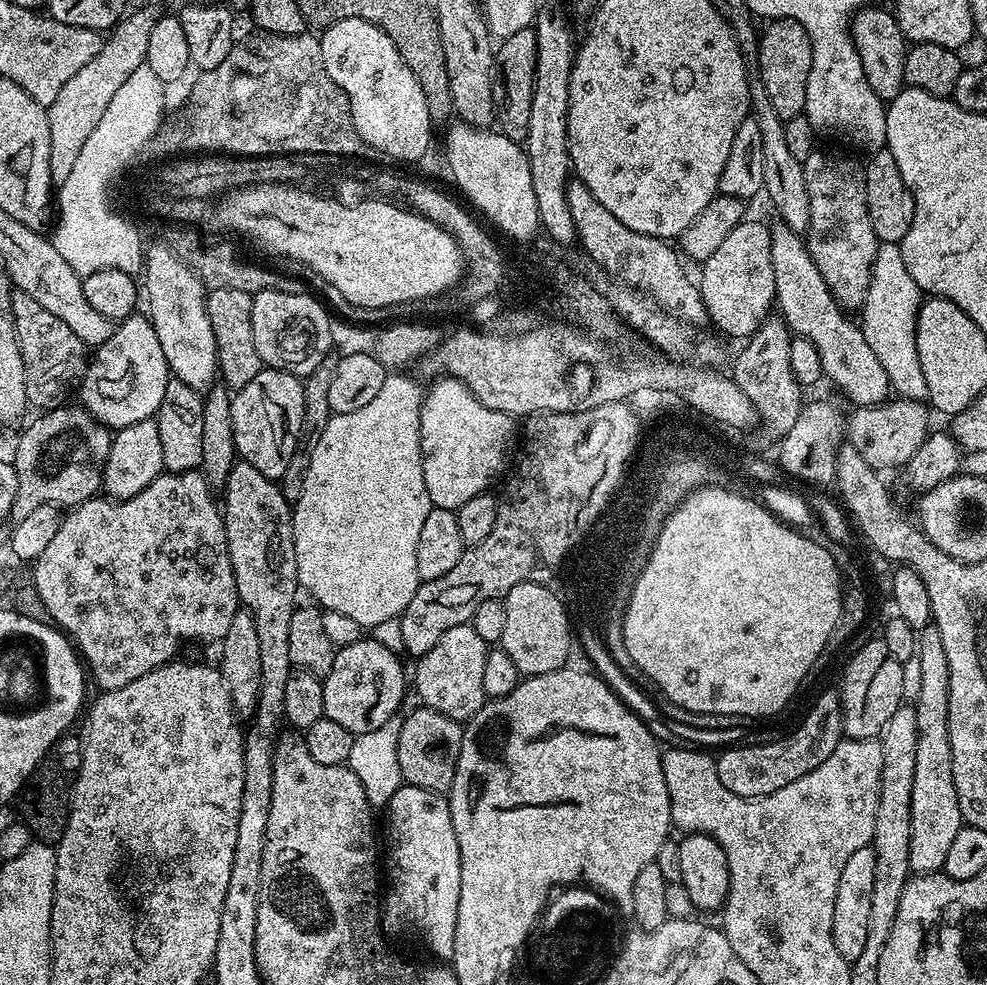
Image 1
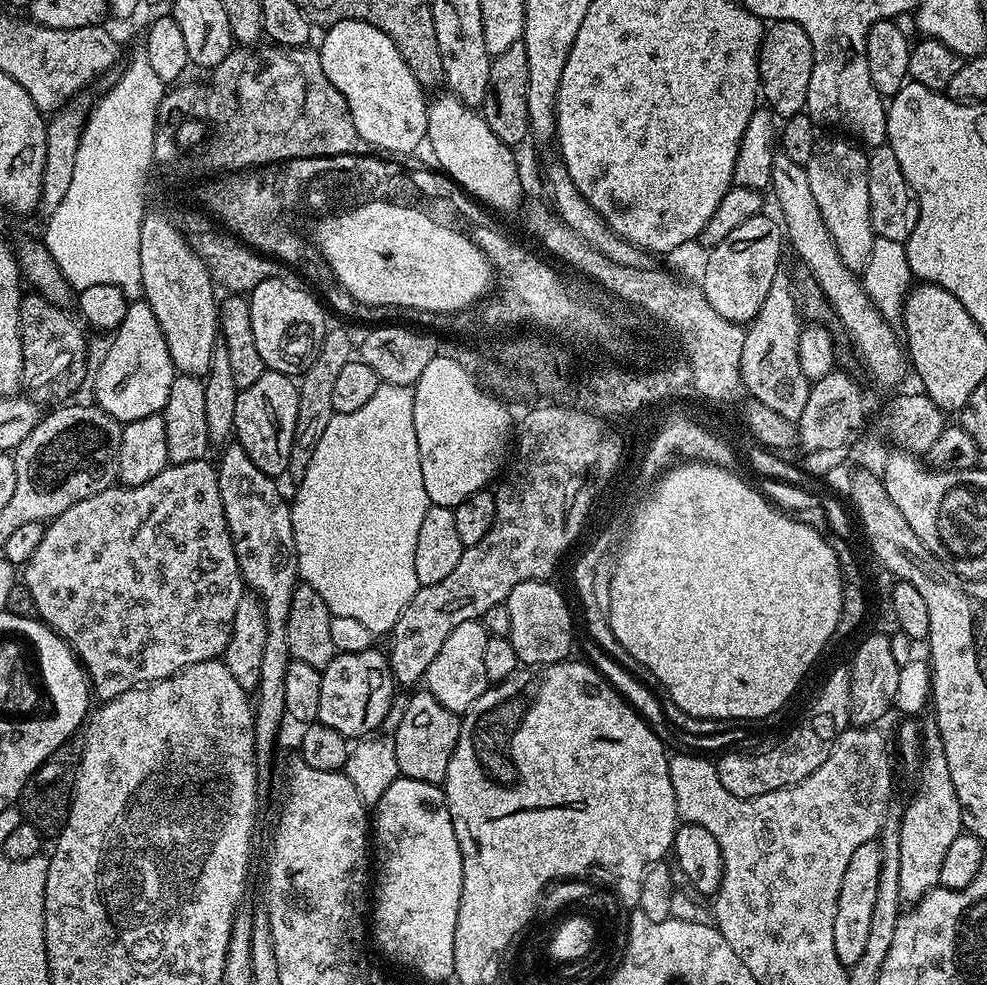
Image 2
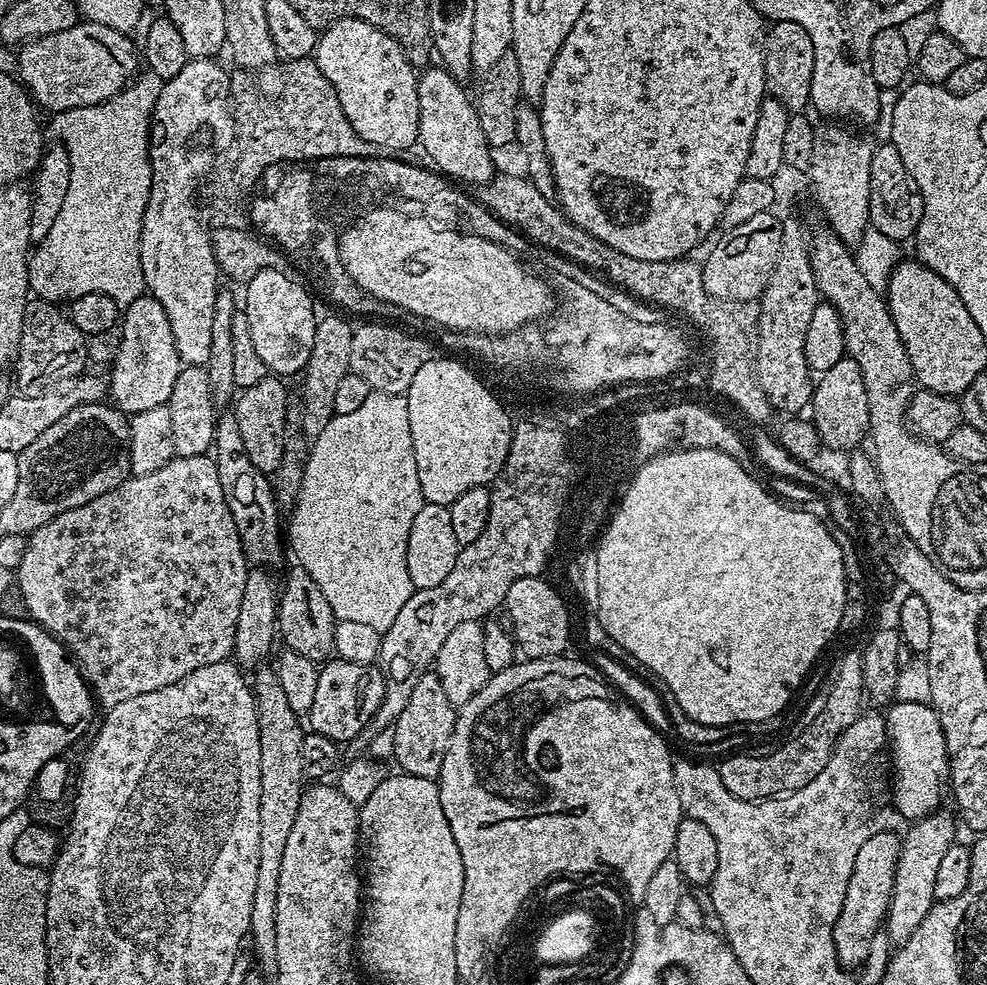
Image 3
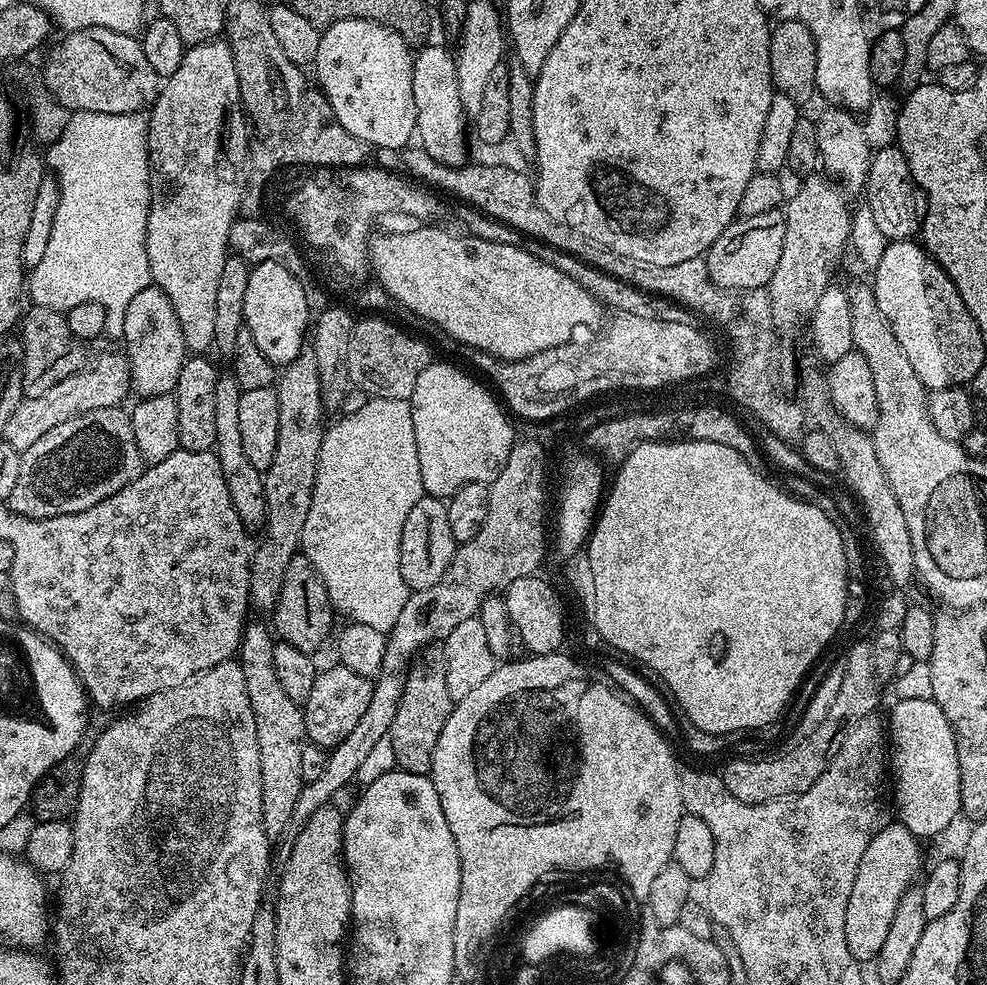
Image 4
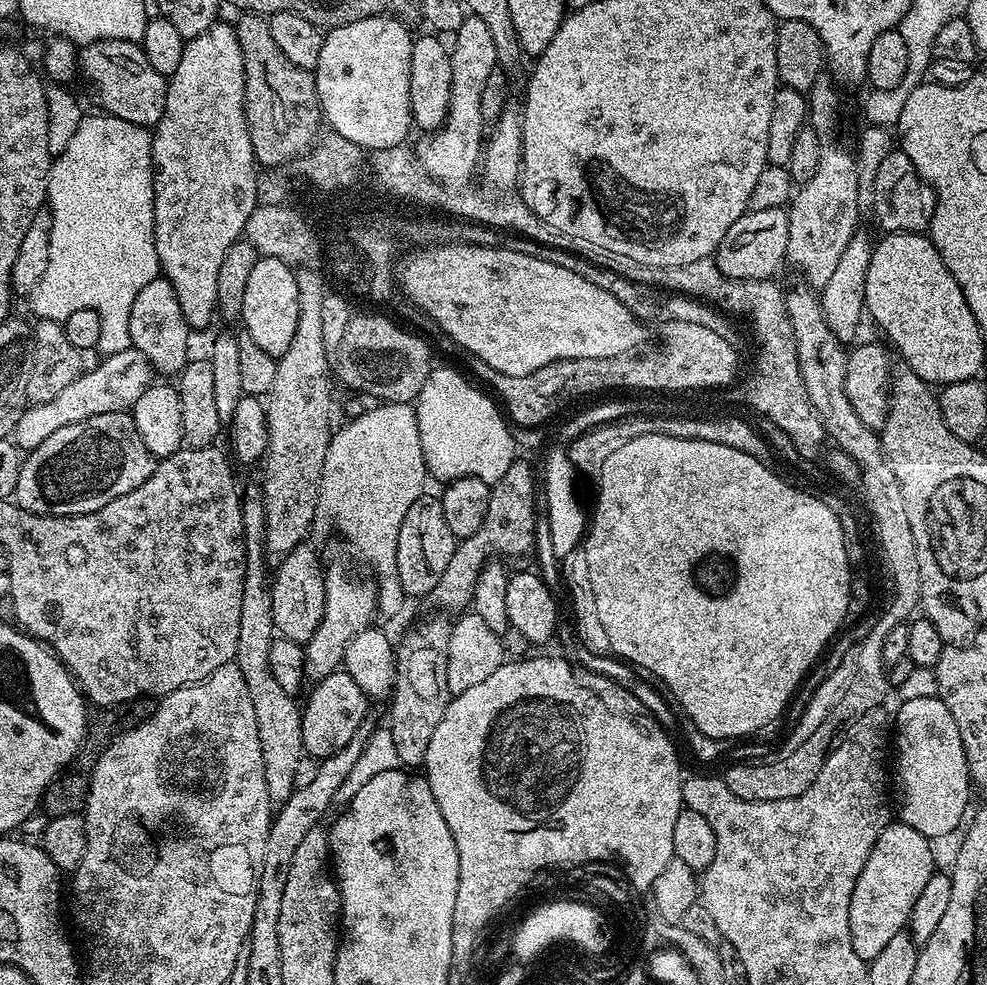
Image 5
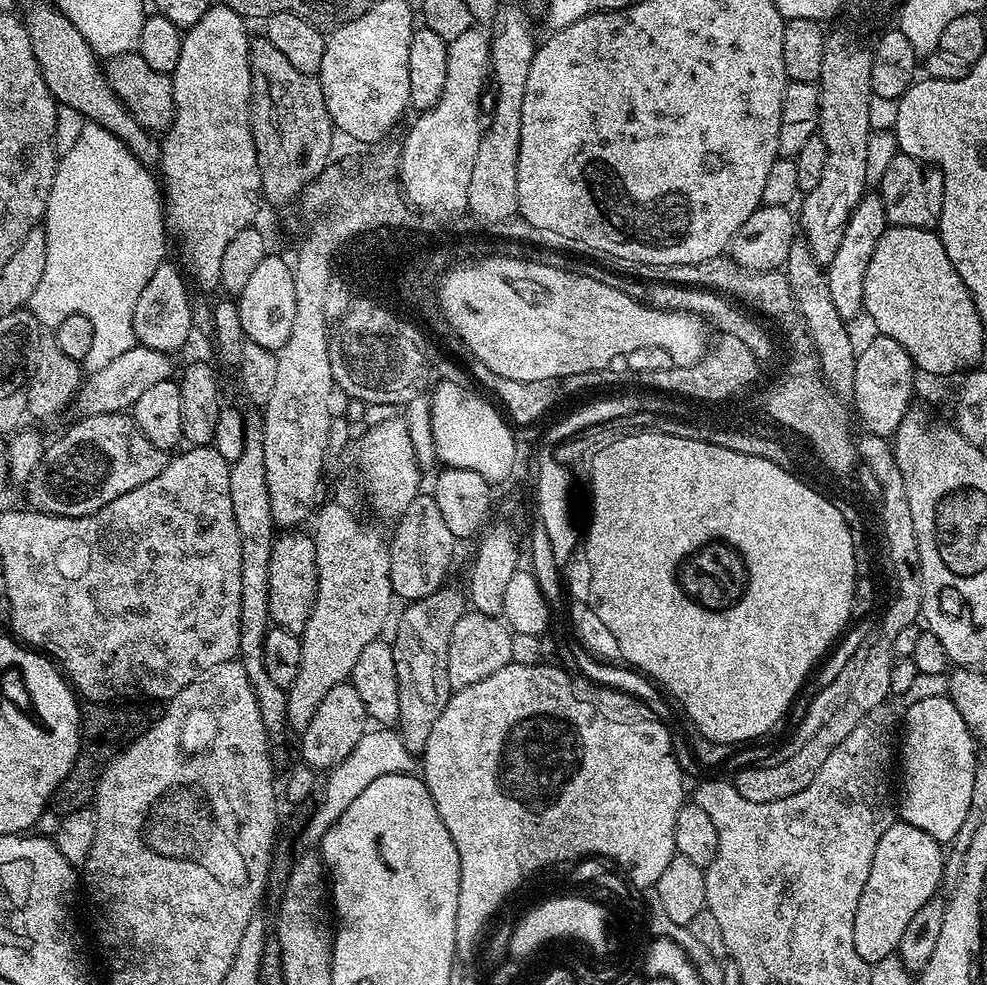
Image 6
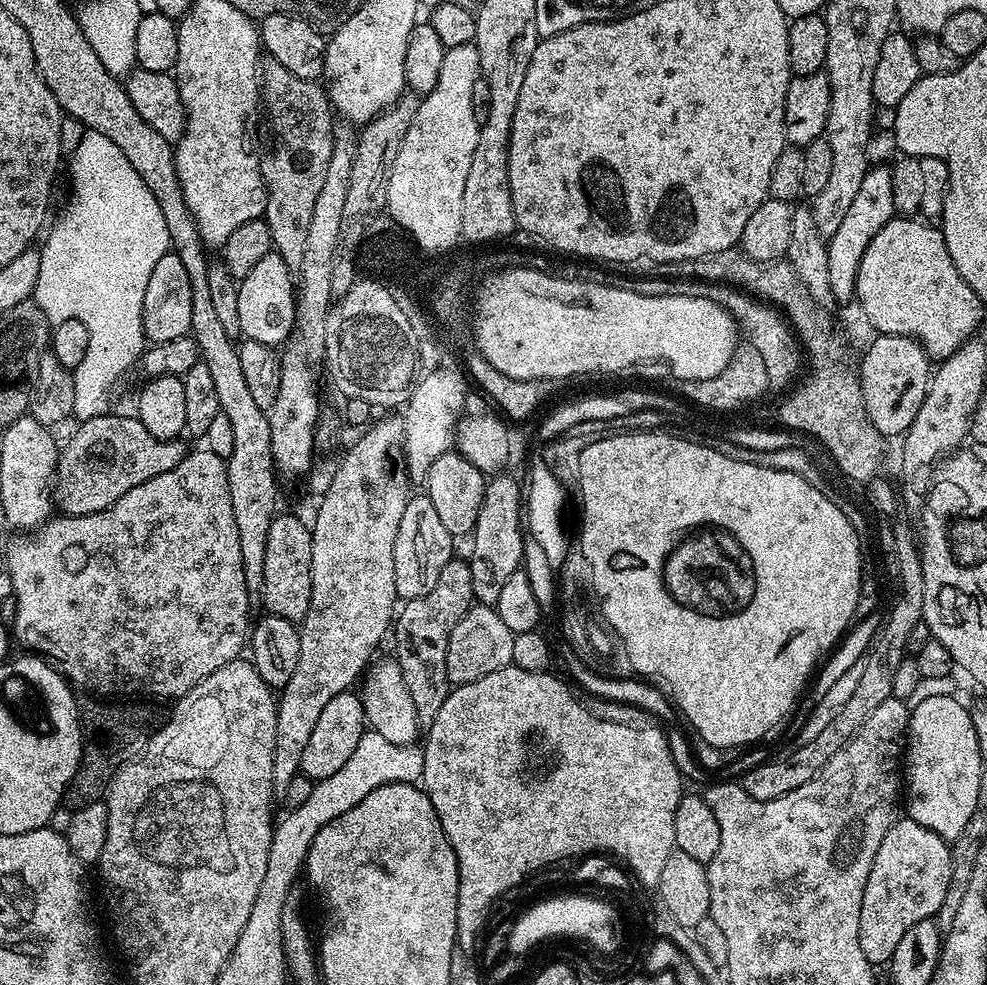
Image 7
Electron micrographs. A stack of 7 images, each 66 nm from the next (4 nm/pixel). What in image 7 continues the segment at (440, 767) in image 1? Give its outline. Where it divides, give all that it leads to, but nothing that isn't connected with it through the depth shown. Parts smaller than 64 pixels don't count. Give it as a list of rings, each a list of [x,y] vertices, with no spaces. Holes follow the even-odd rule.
[[[454,558],[446,562],[446,566],[442,566],[442,574],[438,574],[438,582],[434,582],[434,590],[430,590],[430,594],[422,594],[422,598],[407,601],[403,607],[394,620],[394,659],[398,666],[402,666],[402,679],[406,681],[406,690],[410,690],[414,710],[418,710],[418,722],[427,726],[438,718],[438,710],[442,710],[442,702],[446,702],[450,691],[446,674],[446,646],[450,642],[450,630],[454,630],[454,626],[458,626],[458,622],[462,622],[464,615],[474,607],[468,560]]]

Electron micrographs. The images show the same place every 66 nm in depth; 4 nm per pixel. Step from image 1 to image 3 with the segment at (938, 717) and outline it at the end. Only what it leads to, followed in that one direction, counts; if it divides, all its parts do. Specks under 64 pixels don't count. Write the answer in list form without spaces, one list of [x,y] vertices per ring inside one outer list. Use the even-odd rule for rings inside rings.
[[[934,811],[924,819],[915,821],[909,827],[912,829],[906,834],[903,833],[898,866],[894,876],[894,890],[883,926],[883,931],[888,933],[888,939],[892,941],[893,945],[904,944],[906,938],[910,938],[910,934],[914,934],[914,930],[918,930],[922,918],[926,918],[926,914],[930,914],[933,904],[937,903],[934,882],[938,875],[938,869],[946,850],[950,850],[950,846],[957,839],[957,821],[951,811],[949,811],[950,813],[944,811]]]

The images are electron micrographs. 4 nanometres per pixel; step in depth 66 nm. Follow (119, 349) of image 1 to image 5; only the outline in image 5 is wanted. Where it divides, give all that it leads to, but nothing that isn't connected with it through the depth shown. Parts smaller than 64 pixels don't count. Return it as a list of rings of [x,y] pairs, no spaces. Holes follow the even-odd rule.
[[[163,278],[146,282],[142,290],[138,290],[138,298],[134,298],[134,306],[130,306],[130,338],[132,347],[151,362],[153,369],[160,372],[161,377],[175,377],[183,370],[190,359],[188,353],[188,335],[190,329],[182,314],[182,306],[178,306],[178,294],[174,294],[174,286]]]

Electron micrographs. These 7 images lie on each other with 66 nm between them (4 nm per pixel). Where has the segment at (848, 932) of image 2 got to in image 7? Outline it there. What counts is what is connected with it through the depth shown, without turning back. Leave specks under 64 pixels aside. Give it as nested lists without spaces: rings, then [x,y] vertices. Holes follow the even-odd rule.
[[[907,818],[897,819],[878,854],[874,854],[874,866],[870,866],[870,878],[866,878],[866,890],[862,894],[862,918],[858,918],[858,942],[862,942],[862,954],[873,966],[884,966],[894,954],[894,946],[902,934],[923,920],[935,917],[946,902],[946,890],[950,890],[952,877],[952,850],[949,841],[943,840],[934,830],[918,826]]]

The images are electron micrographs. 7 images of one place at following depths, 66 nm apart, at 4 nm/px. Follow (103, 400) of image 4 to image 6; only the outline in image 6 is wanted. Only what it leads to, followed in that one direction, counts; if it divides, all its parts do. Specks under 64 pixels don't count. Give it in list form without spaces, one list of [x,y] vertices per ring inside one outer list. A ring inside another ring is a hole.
[[[137,344],[136,347],[126,350],[119,358],[114,358],[114,362],[102,368],[95,369],[92,376],[83,381],[80,391],[77,392],[74,401],[76,416],[83,418],[86,416],[97,416],[98,414],[110,414],[111,412],[127,413],[136,403],[138,398],[142,398],[145,390],[153,388],[157,382],[166,382],[173,379],[177,371],[176,364],[169,353],[162,350],[150,350],[146,346]]]

